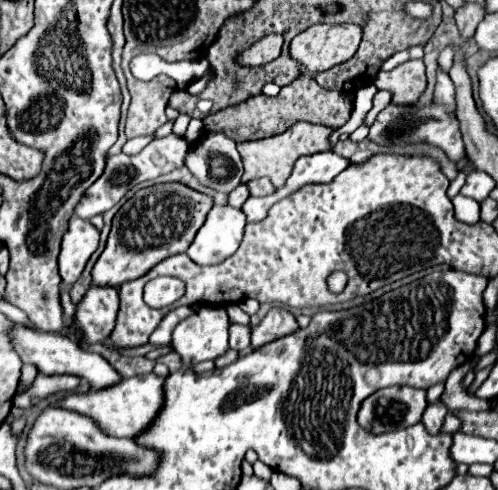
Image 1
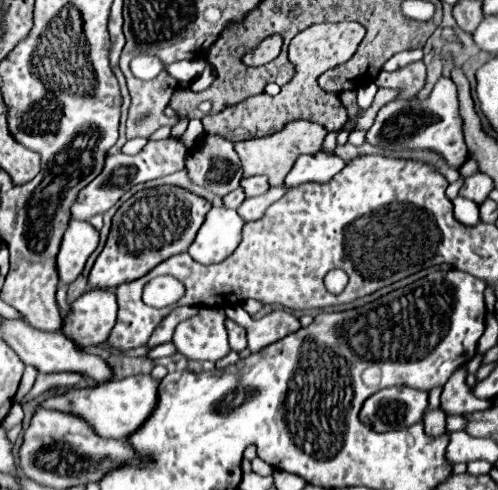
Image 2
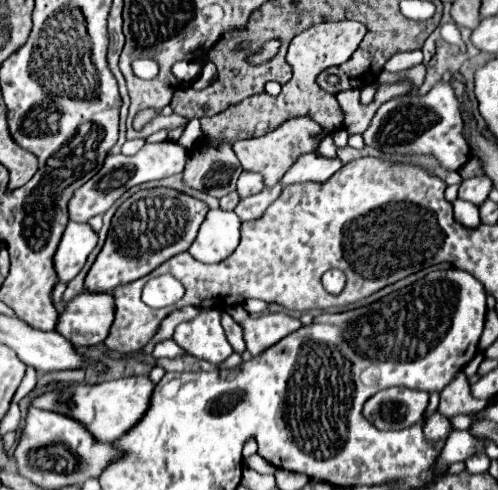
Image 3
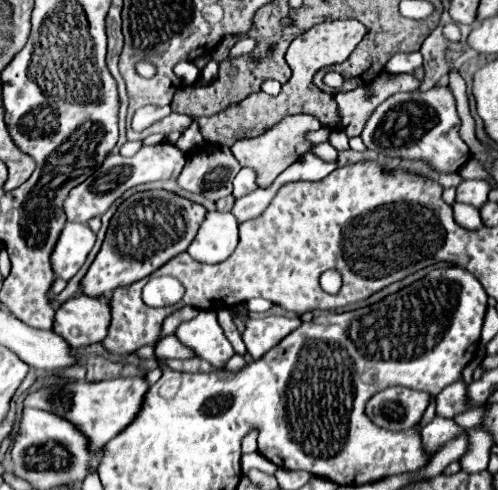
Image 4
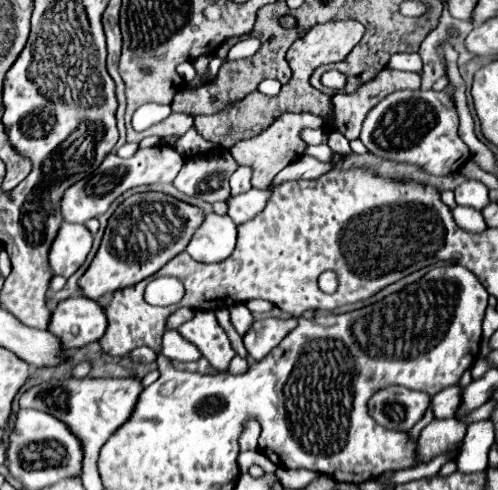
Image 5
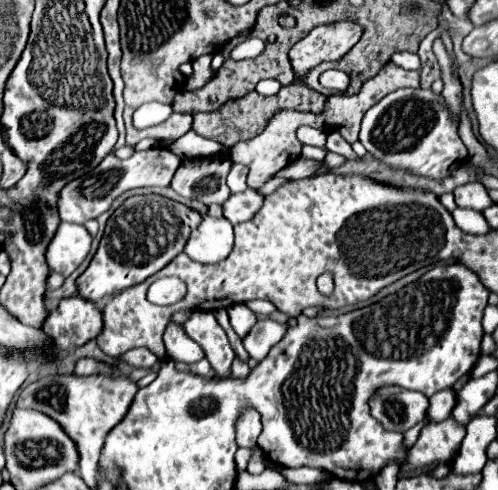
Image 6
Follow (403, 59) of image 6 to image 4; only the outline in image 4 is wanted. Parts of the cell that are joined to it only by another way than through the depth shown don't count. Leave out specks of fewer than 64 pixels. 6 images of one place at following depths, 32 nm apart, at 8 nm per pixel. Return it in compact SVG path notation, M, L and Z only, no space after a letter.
M412 52L412 54L394 54L388 64L386 70L388 72L414 72L416 68L422 66L422 56L420 52Z

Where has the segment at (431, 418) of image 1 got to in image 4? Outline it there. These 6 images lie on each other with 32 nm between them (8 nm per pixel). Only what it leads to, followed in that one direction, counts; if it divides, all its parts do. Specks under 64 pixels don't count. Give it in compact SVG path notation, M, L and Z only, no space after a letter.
M436 416L428 426L422 428L422 440L424 440L424 450L426 452L438 452L442 450L450 440L460 436L464 428L460 428L454 420L446 420Z

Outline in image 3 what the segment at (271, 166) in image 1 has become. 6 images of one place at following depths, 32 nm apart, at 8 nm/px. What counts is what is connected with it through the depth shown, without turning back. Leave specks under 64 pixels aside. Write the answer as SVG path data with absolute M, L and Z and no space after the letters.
M296 116L294 120L286 120L280 124L280 128L260 136L260 138L250 138L250 140L238 140L232 144L232 150L236 152L240 164L244 170L258 172L264 178L264 186L274 186L282 174L306 152L314 152L318 142L314 140L314 134L318 134L322 128L308 116Z

